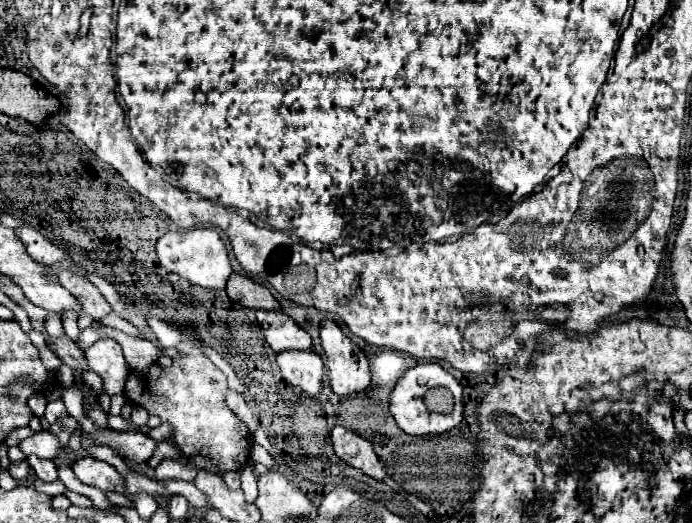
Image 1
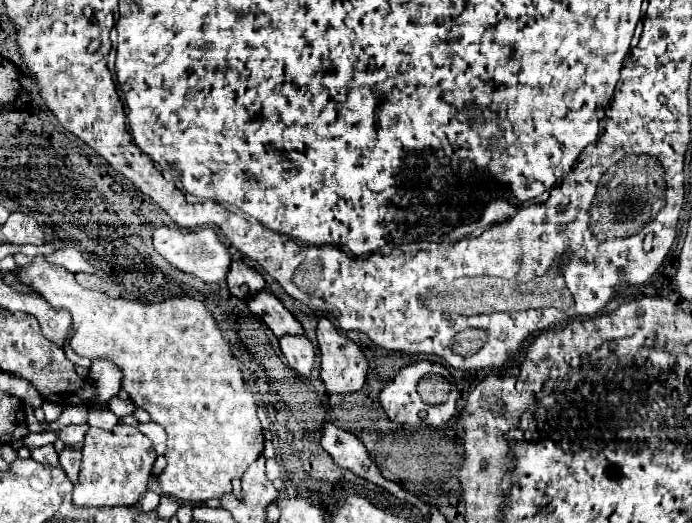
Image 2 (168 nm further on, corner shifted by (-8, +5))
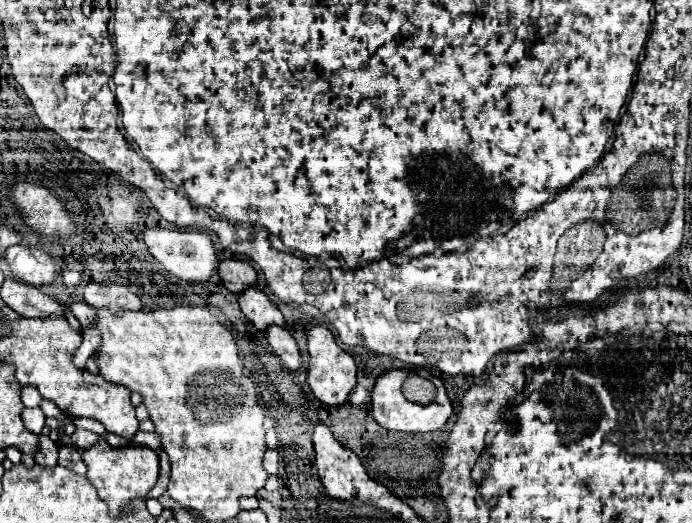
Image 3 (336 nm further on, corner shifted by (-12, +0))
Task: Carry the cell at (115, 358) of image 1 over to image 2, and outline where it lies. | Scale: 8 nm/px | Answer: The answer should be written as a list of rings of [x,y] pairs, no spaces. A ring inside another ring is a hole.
[[[98,359],[90,367],[90,383],[98,389],[98,399],[106,401],[118,395],[120,391],[120,371],[114,367],[114,363]]]

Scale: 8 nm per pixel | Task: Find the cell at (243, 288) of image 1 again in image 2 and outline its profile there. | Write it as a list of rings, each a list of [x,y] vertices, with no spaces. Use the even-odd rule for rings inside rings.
[[[232,261],[232,263],[230,263],[226,281],[228,281],[230,293],[232,293],[234,297],[242,299],[242,301],[252,299],[252,297],[254,297],[258,291],[262,291],[264,285],[266,285],[264,279],[262,279],[262,275],[260,275],[256,269],[252,269],[250,265],[242,263],[242,261]]]

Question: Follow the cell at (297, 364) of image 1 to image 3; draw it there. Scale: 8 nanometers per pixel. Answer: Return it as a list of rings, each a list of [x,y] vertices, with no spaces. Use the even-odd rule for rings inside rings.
[[[272,326],[266,330],[266,338],[268,338],[268,344],[272,346],[272,352],[276,356],[280,356],[280,360],[284,362],[284,366],[288,370],[298,370],[302,366],[302,356],[300,356],[298,344],[286,328]]]

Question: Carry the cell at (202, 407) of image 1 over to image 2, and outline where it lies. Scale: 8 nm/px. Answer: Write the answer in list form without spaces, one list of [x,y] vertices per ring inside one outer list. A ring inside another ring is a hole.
[[[38,255],[32,261],[32,265],[16,269],[16,277],[38,289],[52,307],[70,311],[74,319],[74,337],[70,341],[74,353],[90,361],[112,361],[122,371],[122,389],[128,391],[134,405],[146,409],[154,423],[164,425],[168,433],[168,449],[164,453],[168,465],[158,477],[164,495],[198,505],[232,493],[232,481],[240,479],[246,467],[262,455],[264,435],[256,417],[256,399],[246,389],[242,371],[204,303],[192,297],[174,297],[160,303],[140,303],[124,297],[110,299],[106,293],[80,287],[70,271],[48,263],[44,255]]]

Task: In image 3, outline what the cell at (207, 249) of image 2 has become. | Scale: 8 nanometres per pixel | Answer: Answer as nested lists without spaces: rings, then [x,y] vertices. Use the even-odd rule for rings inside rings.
[[[152,228],[144,232],[144,242],[148,252],[176,278],[190,280],[190,282],[206,282],[218,272],[218,256],[212,244],[212,238],[206,232],[196,230],[166,230],[166,228]]]

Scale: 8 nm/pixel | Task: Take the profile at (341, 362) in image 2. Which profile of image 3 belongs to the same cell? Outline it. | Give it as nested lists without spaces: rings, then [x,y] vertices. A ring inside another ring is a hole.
[[[326,326],[310,328],[310,332],[308,332],[308,352],[310,352],[308,384],[310,384],[310,388],[314,392],[314,396],[320,402],[328,404],[328,406],[342,404],[348,398],[348,394],[356,388],[356,372],[358,372],[358,368],[356,368],[354,358],[338,346],[334,334]]]

